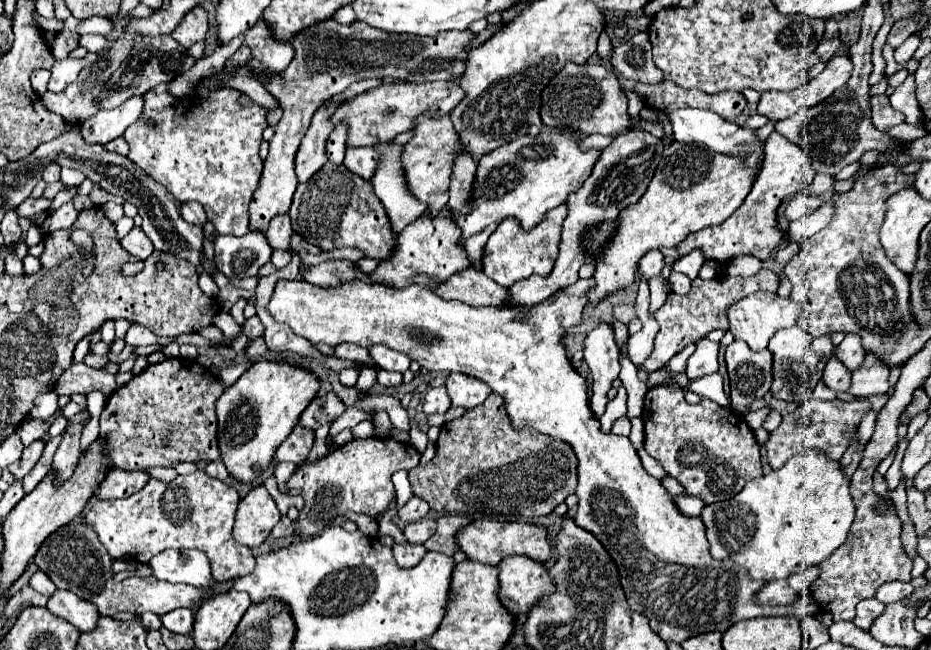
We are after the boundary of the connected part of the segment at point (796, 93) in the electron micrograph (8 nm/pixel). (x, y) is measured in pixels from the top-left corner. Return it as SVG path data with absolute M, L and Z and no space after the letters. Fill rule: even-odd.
M835 56L827 62L827 68L807 84L789 92L761 94L761 100L757 104L757 114L767 116L767 120L771 122L777 122L793 116L803 108L817 106L821 100L829 98L835 90L847 84L851 70L853 70L853 64L849 58Z

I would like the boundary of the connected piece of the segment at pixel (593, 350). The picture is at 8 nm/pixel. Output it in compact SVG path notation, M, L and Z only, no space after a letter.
M599 324L595 330L591 330L591 334L585 338L583 356L593 376L589 408L595 418L601 418L609 402L607 392L613 380L619 376L619 348L615 344L611 324Z

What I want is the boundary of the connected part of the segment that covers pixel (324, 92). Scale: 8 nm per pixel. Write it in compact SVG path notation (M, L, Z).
M329 18L327 22L317 22L291 38L295 48L295 58L287 66L283 76L271 76L265 82L265 88L279 100L283 106L283 118L279 120L273 138L269 140L269 156L259 180L257 190L251 196L249 204L249 230L267 232L267 224L277 214L287 214L291 206L293 192L297 188L295 178L295 150L313 112L327 102L331 96L343 92L349 84L367 80L367 78L385 78L393 76L407 82L431 82L431 80L455 80L465 74L467 54L475 32L471 30L451 30L439 34L439 38L417 38L413 34L387 34L385 30L367 26L365 22L355 20L345 26Z

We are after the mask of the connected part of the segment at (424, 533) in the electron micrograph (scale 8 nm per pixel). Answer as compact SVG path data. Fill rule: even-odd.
M429 518L411 522L411 524L407 524L405 530L403 530L405 540L411 542L411 544L423 544L423 542L425 542L427 538L431 538L435 532L437 532L437 522L435 522L435 520L429 520Z

